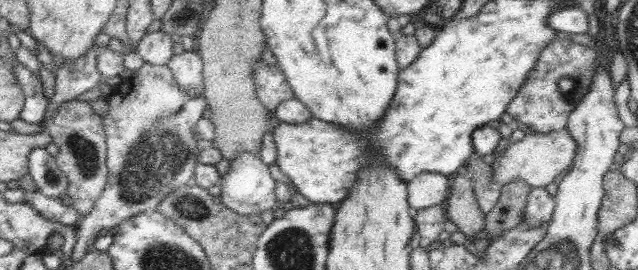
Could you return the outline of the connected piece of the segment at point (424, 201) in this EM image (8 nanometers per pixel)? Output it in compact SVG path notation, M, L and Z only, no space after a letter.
M424 171L408 183L411 208L414 212L443 205L448 197L447 177Z

